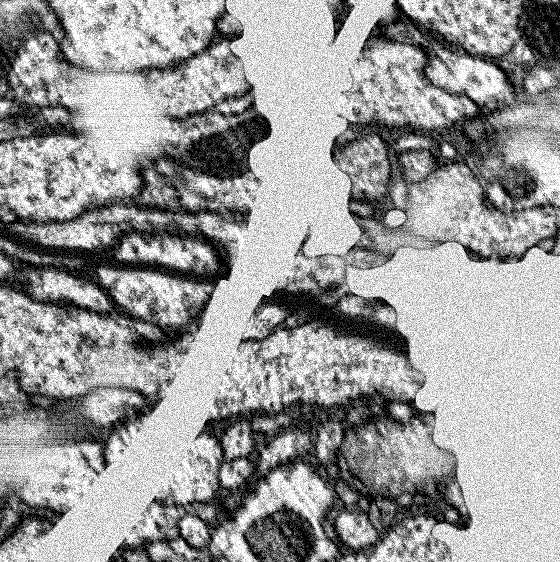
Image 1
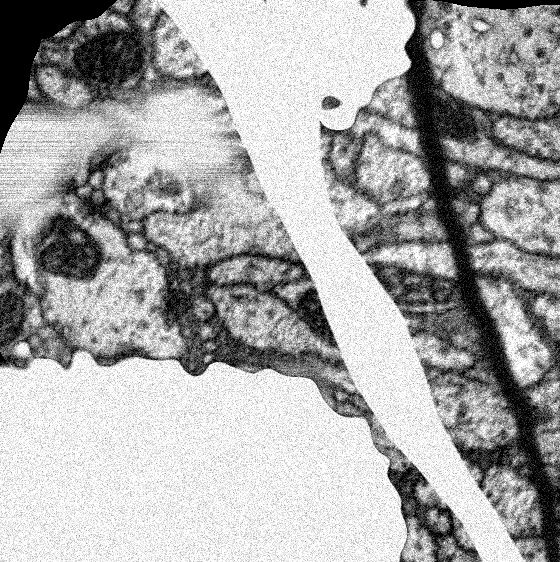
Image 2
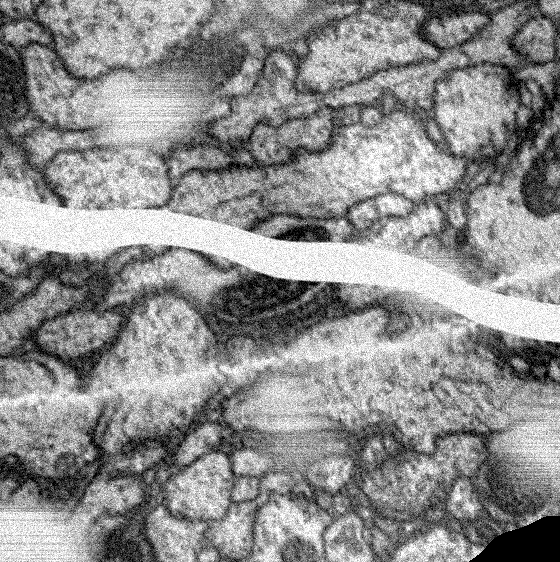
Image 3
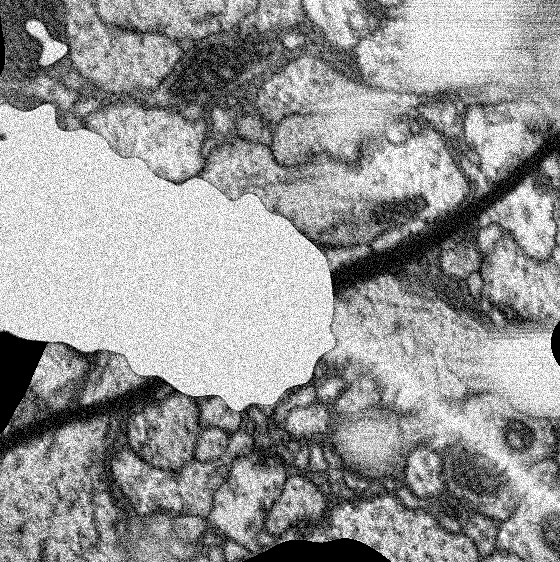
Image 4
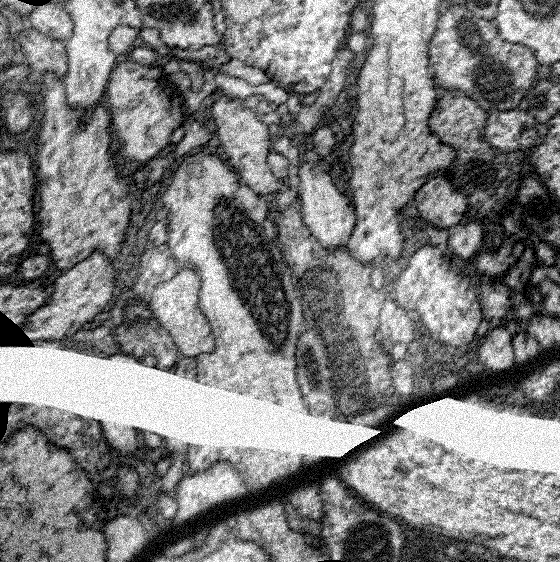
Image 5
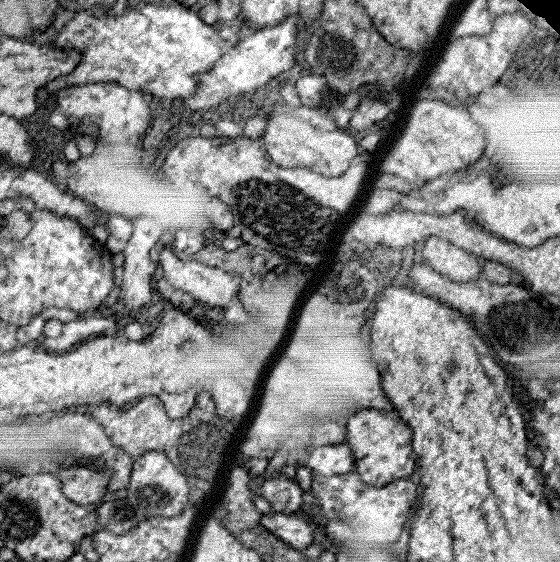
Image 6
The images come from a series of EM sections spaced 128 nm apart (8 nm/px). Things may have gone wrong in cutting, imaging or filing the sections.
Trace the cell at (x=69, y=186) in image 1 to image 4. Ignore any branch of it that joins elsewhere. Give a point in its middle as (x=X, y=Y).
(x=130, y=145)

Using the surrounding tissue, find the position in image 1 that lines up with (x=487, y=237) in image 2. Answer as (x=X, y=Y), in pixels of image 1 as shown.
(x=149, y=197)

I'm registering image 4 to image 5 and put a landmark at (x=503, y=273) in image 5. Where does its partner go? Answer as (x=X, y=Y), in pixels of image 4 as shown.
(x=281, y=438)

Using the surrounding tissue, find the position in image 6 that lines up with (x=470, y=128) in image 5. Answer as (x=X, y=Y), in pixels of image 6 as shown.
(x=156, y=444)

